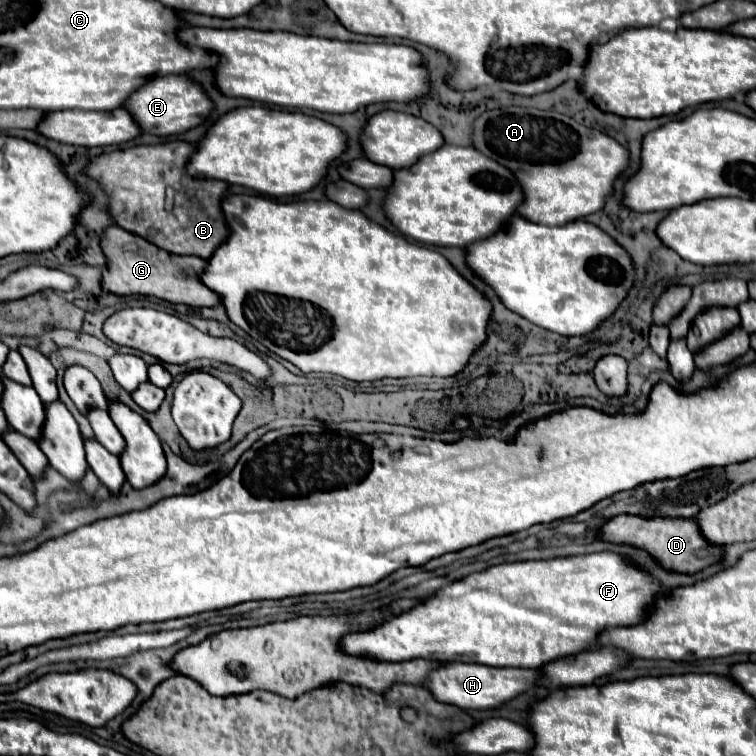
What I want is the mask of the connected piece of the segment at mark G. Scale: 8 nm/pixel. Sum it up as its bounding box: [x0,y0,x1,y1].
[101,227,221,307]

